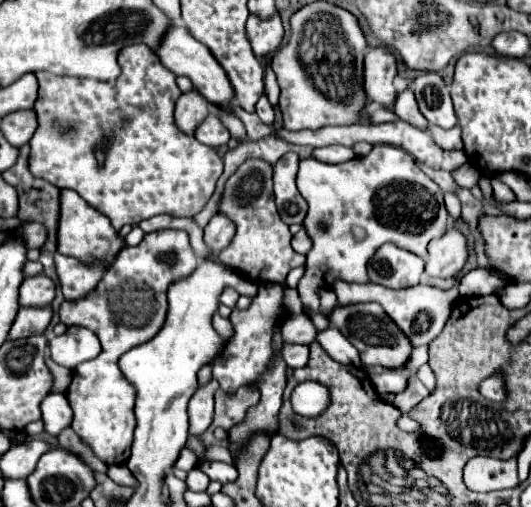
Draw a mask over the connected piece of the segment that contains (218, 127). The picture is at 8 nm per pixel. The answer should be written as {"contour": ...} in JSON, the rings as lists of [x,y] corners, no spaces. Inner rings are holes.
{"contour":[[[210,113],[210,115],[202,121],[202,125],[196,129],[196,139],[198,139],[200,143],[216,149],[216,147],[222,147],[222,145],[226,145],[226,143],[230,141],[230,133],[228,133],[228,129],[220,123],[218,115]]]}

